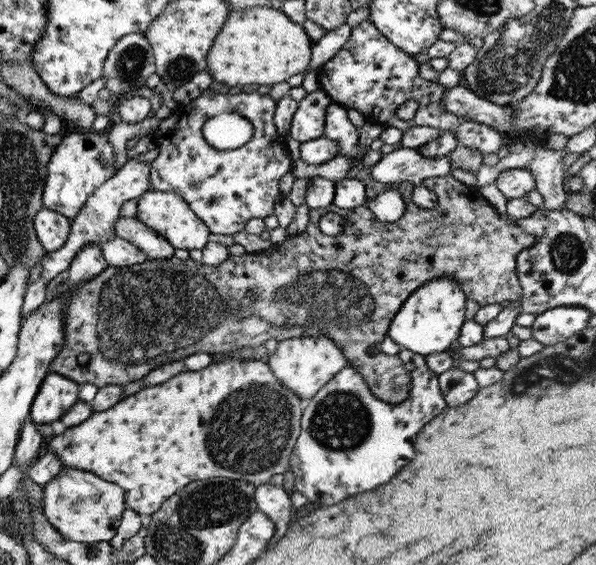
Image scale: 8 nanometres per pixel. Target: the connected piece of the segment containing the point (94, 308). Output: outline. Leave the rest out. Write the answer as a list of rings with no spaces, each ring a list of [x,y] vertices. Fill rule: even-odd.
[[[451,174],[446,176],[429,176],[422,181],[425,187],[428,187],[438,197],[437,207],[433,209],[421,209],[418,205],[415,205],[412,200],[412,193],[416,184],[413,182],[401,182],[396,185],[379,183],[375,179],[370,178],[364,182],[365,184],[365,201],[371,201],[375,199],[376,195],[383,193],[386,190],[391,191],[396,189],[405,202],[405,213],[391,223],[380,222],[374,213],[364,203],[359,207],[353,209],[343,209],[337,207],[335,204],[328,205],[324,208],[310,209],[309,210],[309,225],[306,227],[306,231],[296,234],[295,236],[288,237],[283,243],[272,245],[270,249],[262,252],[254,252],[251,254],[245,253],[239,256],[230,256],[225,263],[221,263],[218,267],[211,267],[204,265],[202,262],[197,263],[192,258],[187,261],[181,261],[174,256],[171,259],[147,259],[144,263],[137,265],[129,265],[127,267],[105,267],[105,270],[101,271],[99,275],[93,276],[89,281],[78,285],[68,293],[68,298],[64,303],[64,344],[61,351],[58,351],[57,357],[51,360],[48,365],[48,373],[57,373],[64,375],[71,379],[75,383],[83,385],[85,383],[93,383],[98,388],[108,386],[111,384],[117,384],[125,386],[131,381],[137,381],[145,377],[150,371],[157,369],[162,364],[167,362],[174,362],[183,360],[190,355],[196,353],[223,353],[223,351],[231,351],[231,349],[239,349],[239,347],[245,346],[259,346],[264,344],[269,339],[276,339],[278,342],[295,338],[295,337],[328,337],[331,341],[334,341],[342,351],[342,354],[347,358],[348,365],[354,367],[368,383],[369,389],[379,398],[385,400],[387,403],[401,403],[407,401],[410,390],[412,389],[412,379],[410,373],[406,370],[404,362],[401,357],[393,357],[388,353],[383,353],[380,350],[381,342],[385,339],[388,333],[388,329],[393,319],[393,316],[399,311],[403,302],[415,291],[418,287],[424,285],[426,281],[433,278],[440,278],[441,276],[451,276],[455,278],[465,292],[467,299],[473,299],[479,303],[480,306],[484,306],[492,303],[501,303],[502,301],[517,301],[522,298],[523,290],[522,285],[517,274],[517,262],[516,257],[520,251],[525,248],[531,247],[534,244],[534,235],[525,233],[518,225],[516,225],[516,218],[505,219],[499,212],[485,200],[485,197],[479,192],[477,187],[469,187],[462,181],[458,181],[453,178]],[[327,213],[337,213],[345,219],[345,227],[343,231],[333,237],[323,234],[319,230],[319,219]],[[81,353],[89,353],[90,366],[81,371],[77,367],[77,357]]]

